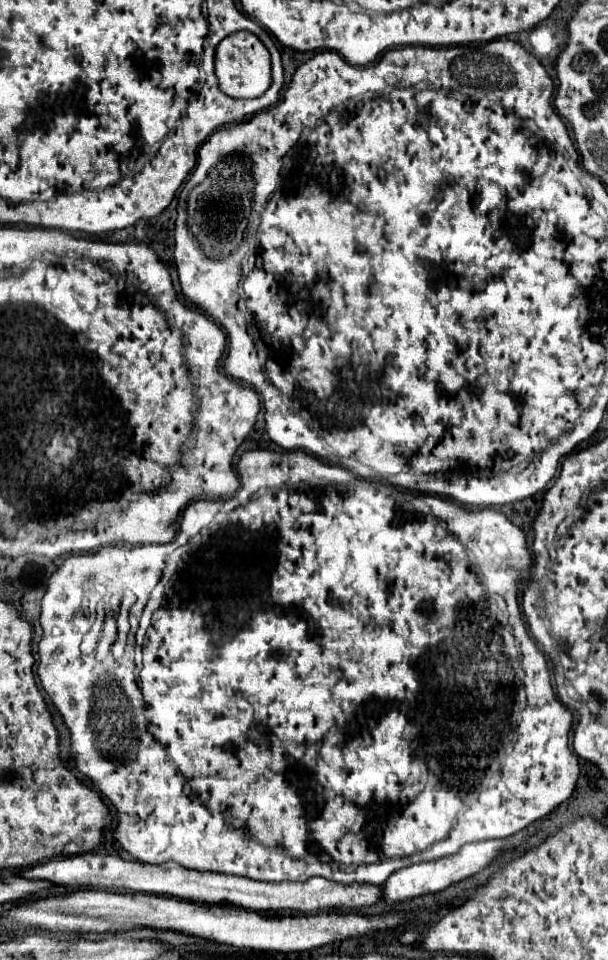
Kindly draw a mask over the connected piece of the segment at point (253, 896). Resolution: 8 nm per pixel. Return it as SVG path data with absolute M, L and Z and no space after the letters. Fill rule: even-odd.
M88 852L82 856L50 860L46 864L34 866L26 870L22 876L32 880L50 880L60 886L82 888L82 890L134 890L134 892L150 892L164 894L182 900L194 902L222 902L230 906L242 906L246 910L282 910L282 912L302 912L312 914L326 908L362 908L380 900L380 888L372 884L350 884L342 886L336 882L328 882L324 878L310 878L304 884L296 882L256 882L242 876L220 874L220 872L196 872L186 870L174 862L166 864L142 864L142 862L126 862L118 856L106 856Z

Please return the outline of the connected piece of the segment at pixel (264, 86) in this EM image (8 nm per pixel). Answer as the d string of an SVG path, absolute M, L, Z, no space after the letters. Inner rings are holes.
M234 32L226 36L216 48L214 64L216 64L216 78L220 90L232 98L258 98L268 90L272 82L270 54L264 48L264 44L258 40L258 36L254 36L252 32Z

